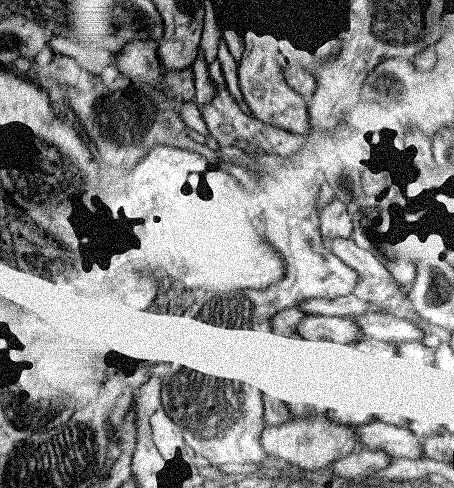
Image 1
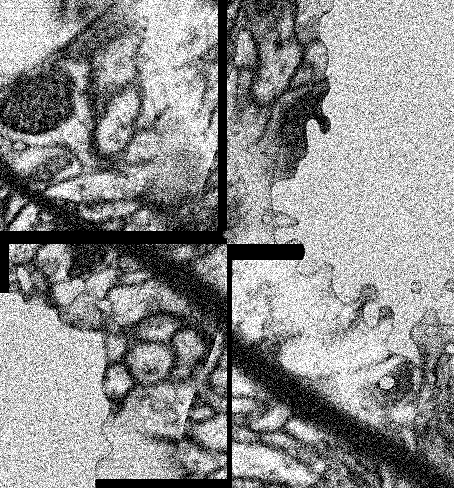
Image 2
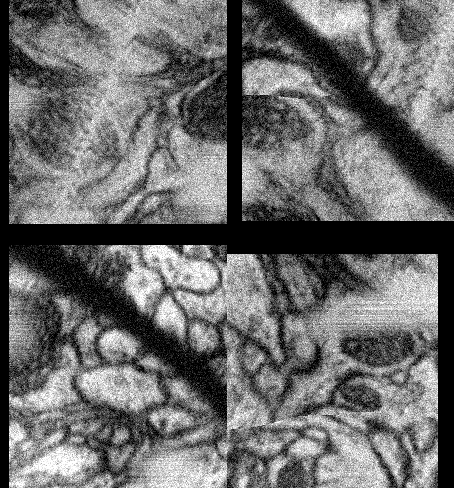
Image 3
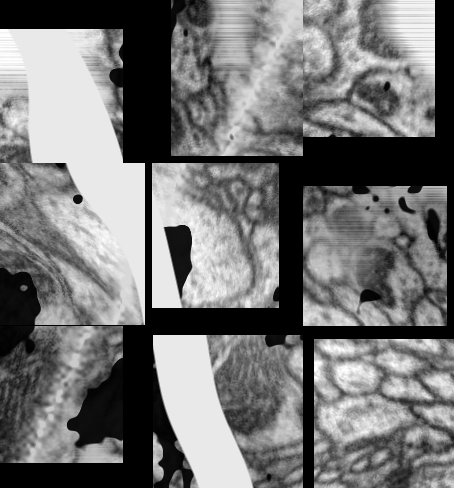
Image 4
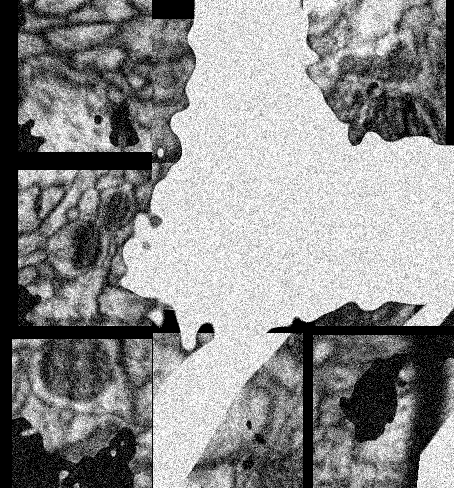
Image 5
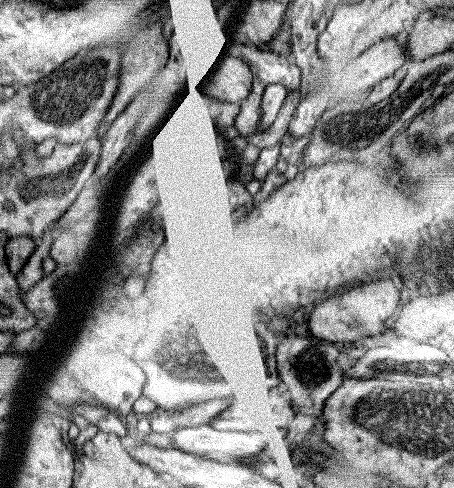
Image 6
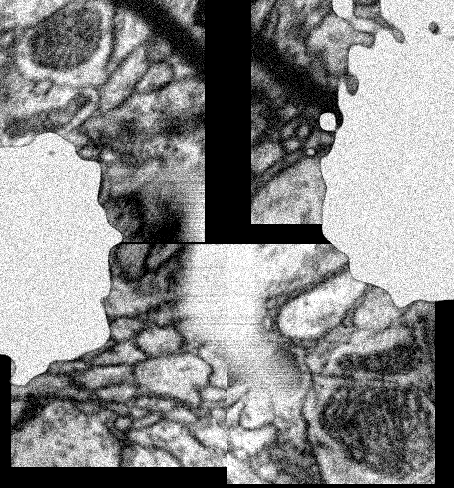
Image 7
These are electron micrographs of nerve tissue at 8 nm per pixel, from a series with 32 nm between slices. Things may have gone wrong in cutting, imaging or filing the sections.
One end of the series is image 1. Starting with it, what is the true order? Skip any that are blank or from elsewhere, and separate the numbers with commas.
1, 3, 4, 2, 5, 7, 6

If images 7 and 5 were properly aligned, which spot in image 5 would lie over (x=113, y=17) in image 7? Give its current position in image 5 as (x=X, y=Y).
(x=118, y=353)

